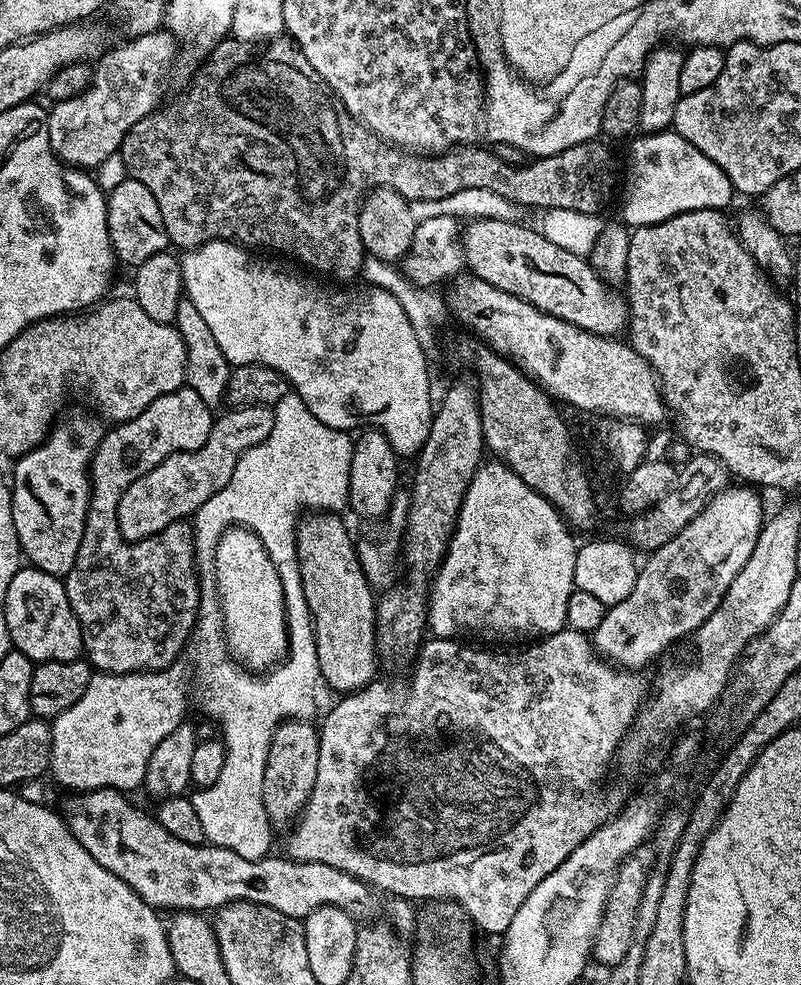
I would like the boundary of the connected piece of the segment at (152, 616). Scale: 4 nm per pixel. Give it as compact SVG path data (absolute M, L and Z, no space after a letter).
M185 386L150 402L150 406L146 406L138 418L109 427L94 454L82 546L78 546L78 558L74 558L74 566L70 574L63 577L63 581L66 598L70 598L70 606L82 630L86 659L97 673L125 676L131 672L159 672L162 668L170 668L179 661L192 629L196 627L200 577L196 570L191 523L171 524L157 536L129 542L122 538L118 530L118 502L122 494L126 494L126 486L130 486L130 482L154 470L154 466L158 466L158 462L170 454L198 450L198 446L210 438L213 419L213 409L208 408L202 398L198 398L194 389Z

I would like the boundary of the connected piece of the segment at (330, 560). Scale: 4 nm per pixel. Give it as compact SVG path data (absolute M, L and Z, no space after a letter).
M317 511L315 514L305 515L299 521L296 529L296 550L298 570L301 571L302 591L305 594L306 606L310 606L312 625L316 631L321 681L325 685L329 684L336 694L351 694L360 691L361 688L367 688L377 679L378 621L376 606L378 600L359 564L357 541L352 541L347 526L339 518L339 515L333 514L331 511Z

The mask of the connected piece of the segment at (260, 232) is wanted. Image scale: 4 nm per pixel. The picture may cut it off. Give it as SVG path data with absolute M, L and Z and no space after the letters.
M225 38L220 41L219 44L216 45L215 48L212 49L211 52L207 53L204 65L201 66L200 69L196 72L196 77L192 80L192 85L188 88L188 93L185 94L184 97L181 98L180 101L177 102L176 108L167 108L167 106L161 107L159 110L152 112L146 118L142 118L142 122L138 122L131 130L126 134L126 138L120 143L119 154L121 158L125 160L125 170L127 172L127 179L129 180L137 180L138 182L142 182L142 186L146 186L146 190L150 190L150 194L154 194L154 198L158 202L158 210L162 210L162 222L166 222L166 234L168 235L169 241L173 245L177 244L180 247L180 250L187 250L189 248L197 248L198 246L202 246L206 242L210 242L211 240L231 240L249 250L257 250L256 248L269 248L272 252L281 252L284 256L293 256L296 260L301 260L302 263L305 264L308 268L313 268L316 272L321 272L324 276L333 276L336 280L348 280L344 282L352 282L357 279L361 275L361 268L363 266L364 259L366 257L366 253L364 251L364 243L362 242L362 234L358 230L358 218L360 217L360 206L365 197L365 195L372 191L374 188L393 188L395 192L398 194L402 194L405 200L411 202L413 200L424 200L424 199L438 199L438 198L447 198L452 194L456 194L460 190L469 190L469 189L481 189L485 188L486 190L492 190L495 194L500 194L502 197L506 199L512 200L514 203L523 206L525 209L529 208L540 208L539 210L547 210L550 208L561 208L562 210L578 210L582 214L590 214L591 216L595 216L597 214L603 213L603 208L607 206L608 203L612 200L612 195L617 195L618 192L618 178L616 182L616 164L612 161L612 152L607 148L604 144L599 144L599 139L593 139L590 141L586 141L584 144L576 145L572 149L567 149L566 151L558 154L554 154L550 157L542 157L540 159L529 159L527 162L529 164L520 164L515 168L514 165L511 164L508 160L503 160L500 156L495 156L494 153L491 152L493 149L491 147L488 148L476 148L477 146L461 146L450 152L441 152L434 156L424 156L421 158L419 155L406 152L403 148L396 148L392 144L388 144L384 140L379 140L375 134L369 128L365 128L364 125L360 124L357 120L350 115L349 112L344 108L343 102L341 102L337 96L335 96L330 90L330 86L326 86L326 82L323 78L318 74L318 70L314 70L314 66L310 66L310 62L306 62L306 58L301 55L297 55L295 57L296 64L292 60L279 60L278 57L272 56L251 56L249 45L241 44L239 40L234 40L231 38Z

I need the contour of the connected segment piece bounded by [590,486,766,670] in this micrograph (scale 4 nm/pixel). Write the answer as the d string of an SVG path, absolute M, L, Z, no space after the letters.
M729 486L719 492L712 501L691 520L684 529L666 546L647 553L648 560L639 565L634 588L624 600L609 607L604 613L602 622L590 639L593 648L609 664L617 668L644 670L651 660L656 660L671 644L679 642L683 636L691 637L718 610L718 602L730 590L730 582L738 578L738 570L746 566L750 554L754 554L754 546L760 537L760 530L766 519L766 504L760 501L761 493L752 486Z

